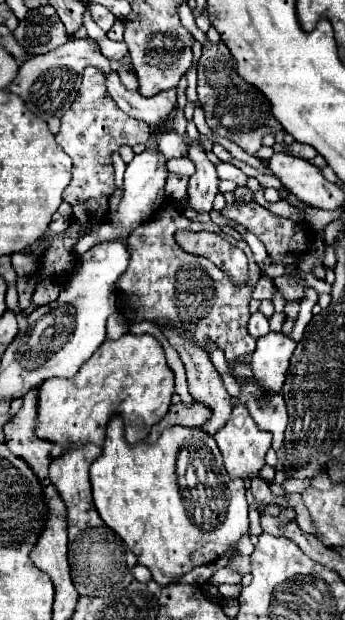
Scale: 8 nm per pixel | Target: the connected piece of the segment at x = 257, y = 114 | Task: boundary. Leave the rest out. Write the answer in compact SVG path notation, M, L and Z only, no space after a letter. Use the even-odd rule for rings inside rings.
M206 40L202 46L202 58L198 62L198 100L202 104L210 130L232 140L252 156L256 156L258 150L262 148L262 138L266 134L282 132L282 124L272 116L270 102L266 100L266 96L238 76L236 60L232 58L224 42L214 44ZM220 116L236 116L236 118L224 120L220 124Z

